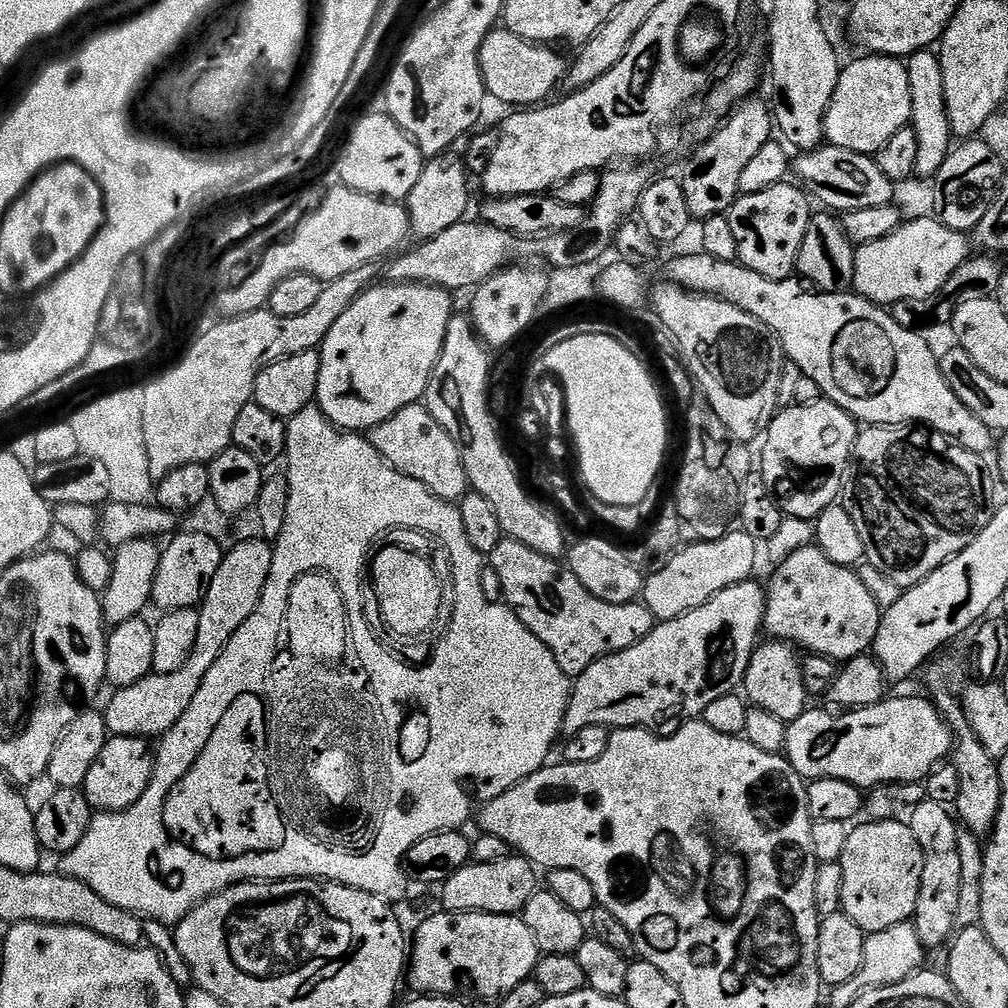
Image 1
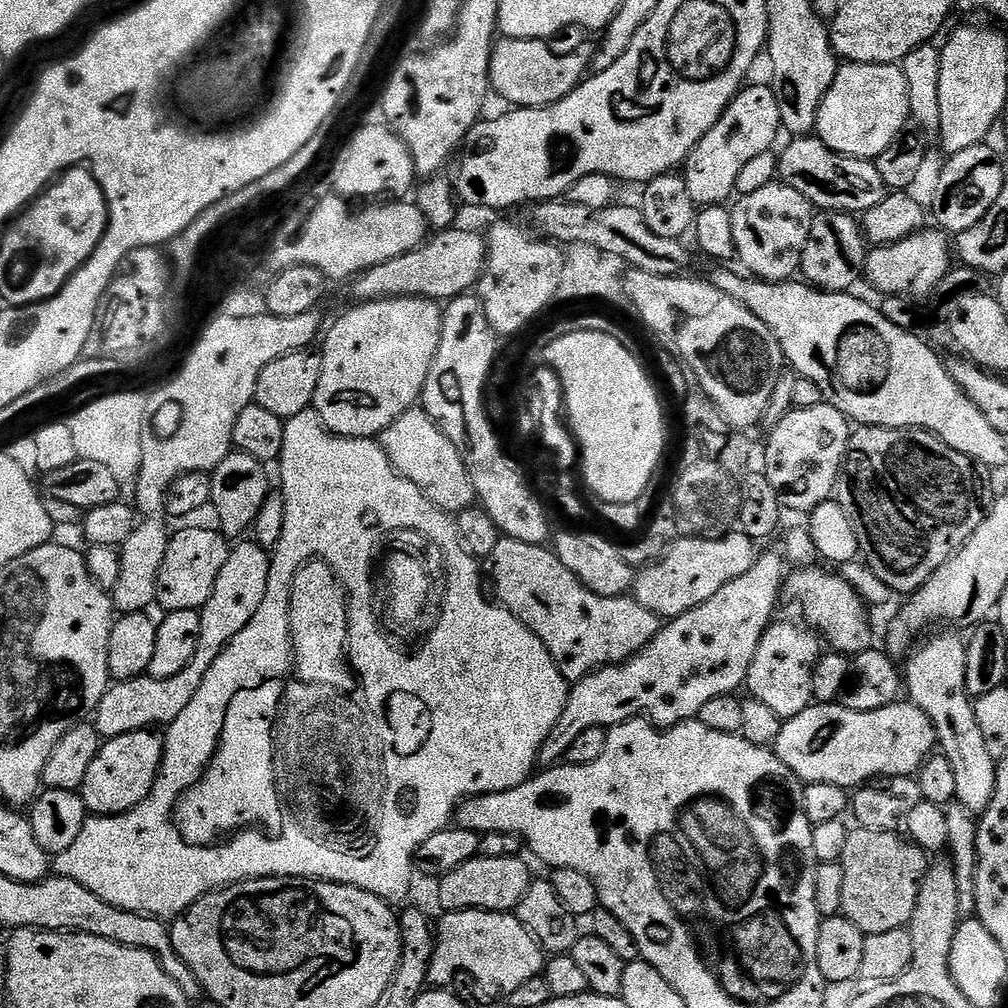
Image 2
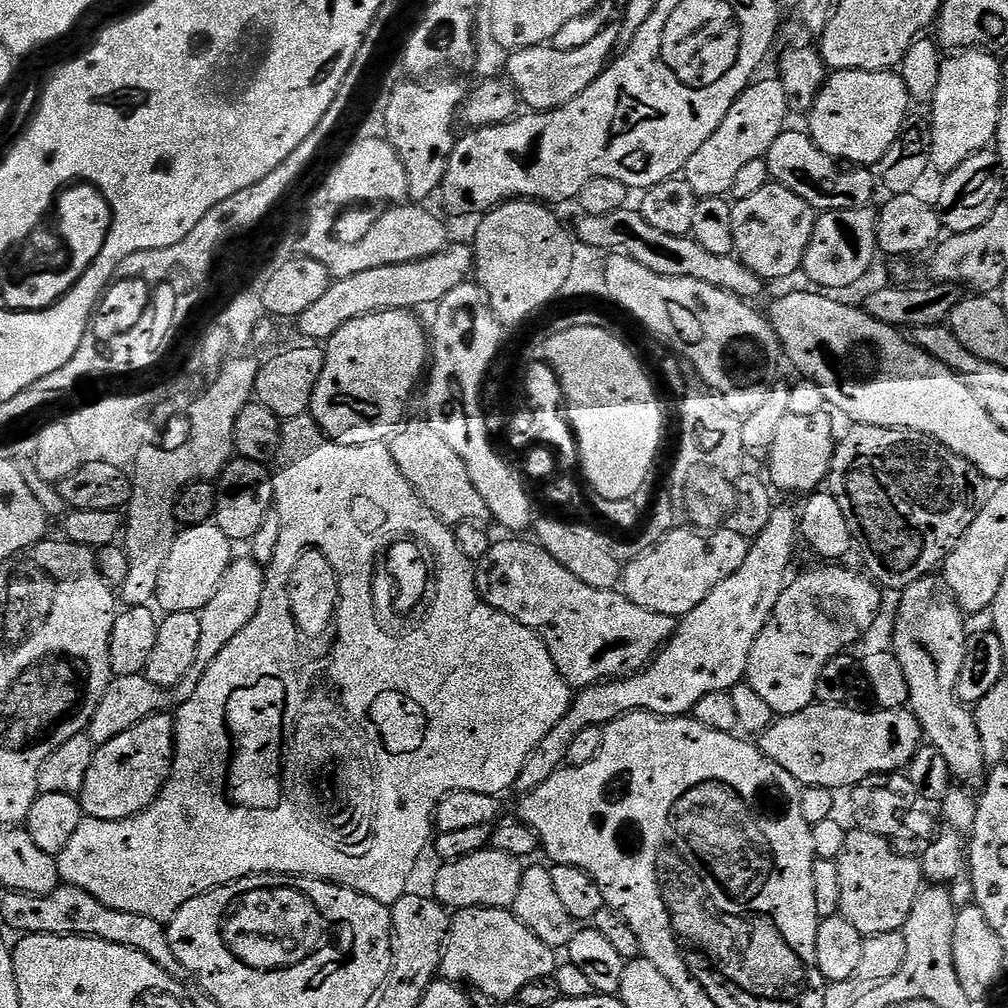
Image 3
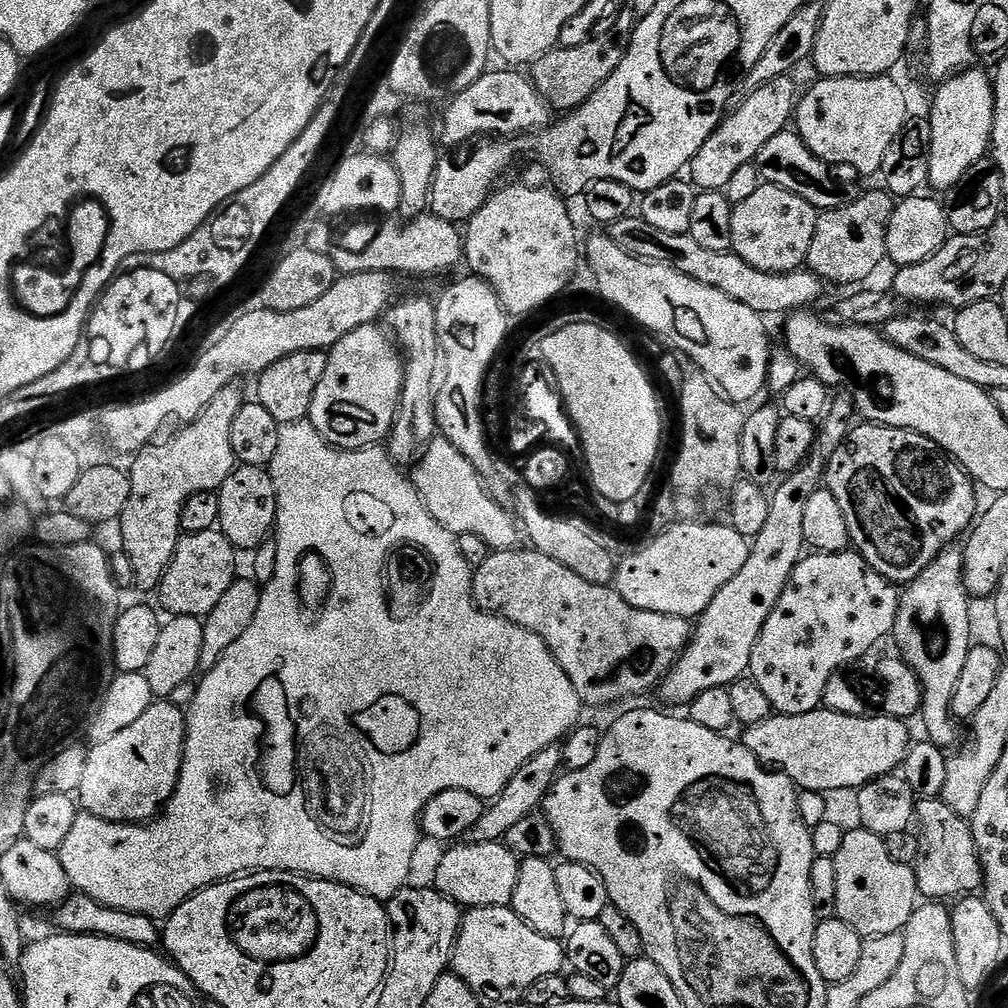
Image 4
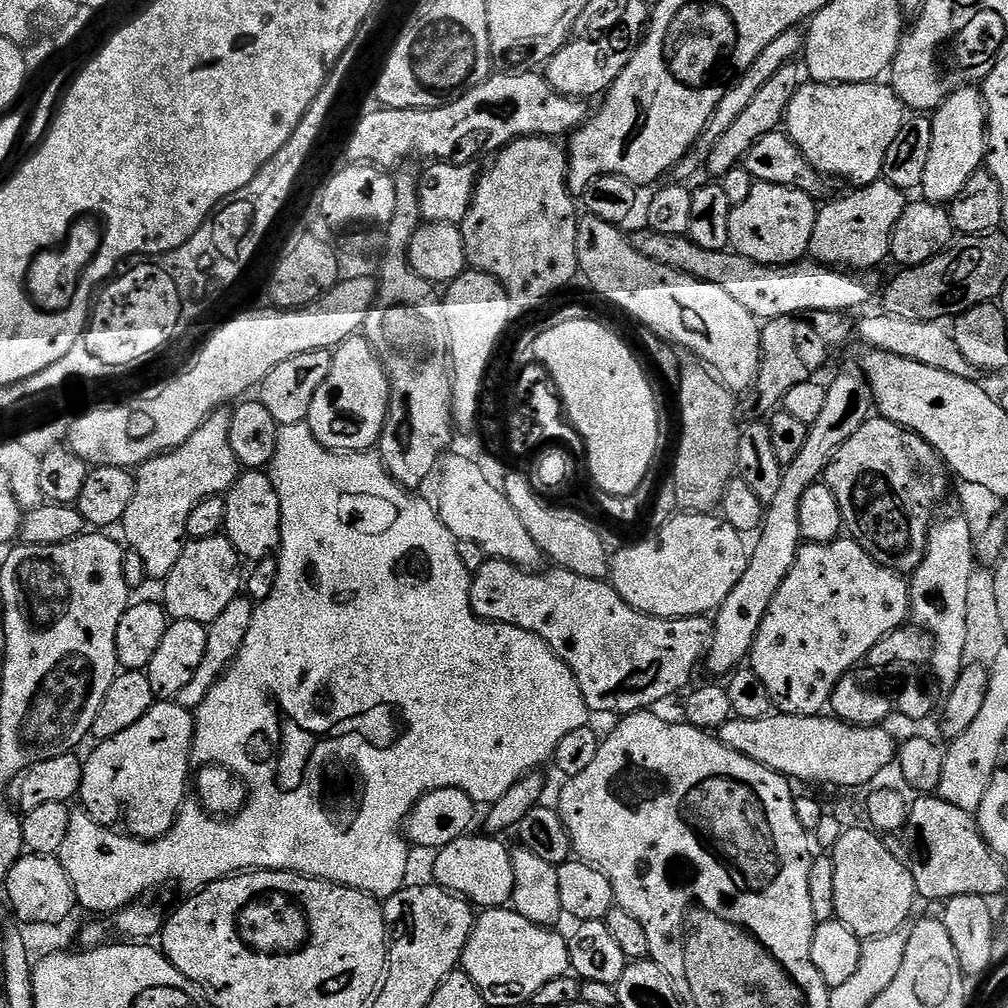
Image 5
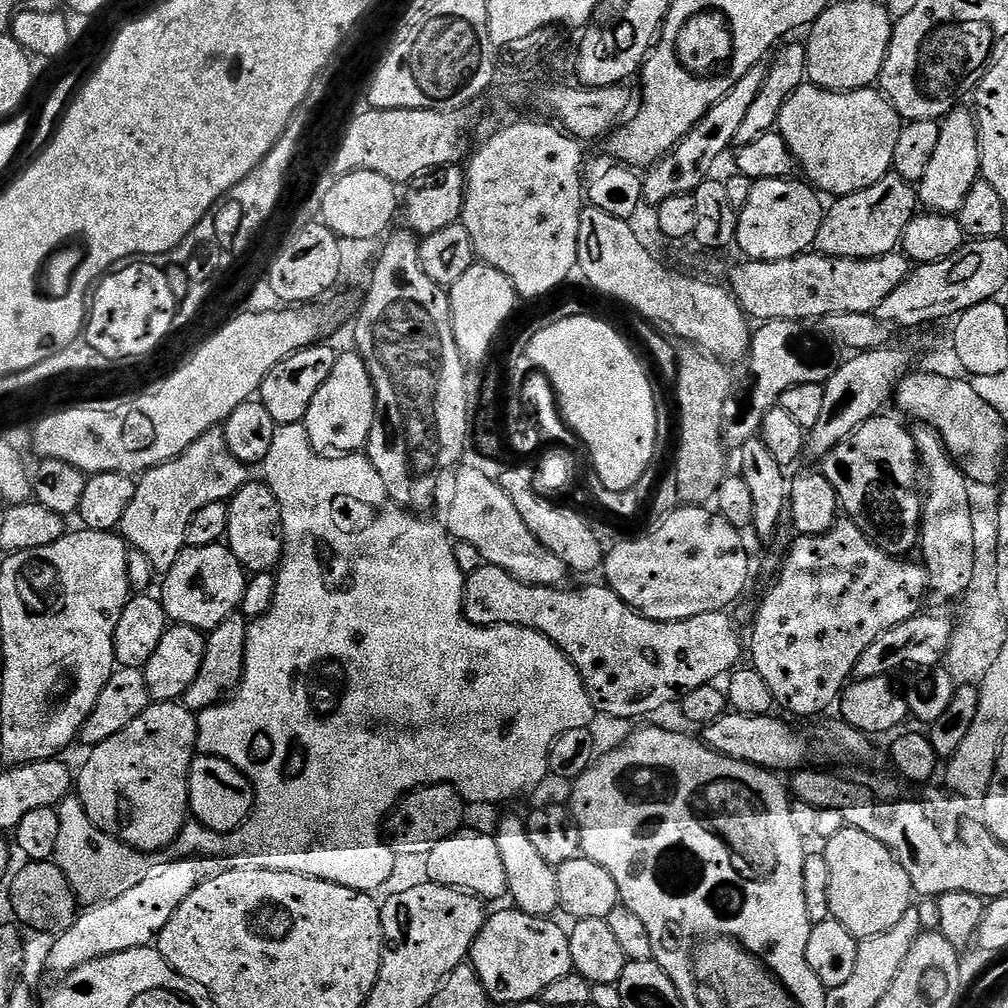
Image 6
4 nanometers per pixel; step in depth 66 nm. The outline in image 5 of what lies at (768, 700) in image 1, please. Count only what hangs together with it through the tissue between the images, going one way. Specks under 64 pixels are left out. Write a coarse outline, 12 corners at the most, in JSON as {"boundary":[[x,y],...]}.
{"boundary":[[851,538],[805,543],[752,643],[786,716],[910,616],[909,581]]}

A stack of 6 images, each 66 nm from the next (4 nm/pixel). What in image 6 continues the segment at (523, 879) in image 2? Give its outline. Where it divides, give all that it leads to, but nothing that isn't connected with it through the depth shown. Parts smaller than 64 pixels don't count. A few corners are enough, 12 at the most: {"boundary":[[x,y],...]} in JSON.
{"boundary":[[495,835],[428,851],[427,879],[485,902],[508,896]]}

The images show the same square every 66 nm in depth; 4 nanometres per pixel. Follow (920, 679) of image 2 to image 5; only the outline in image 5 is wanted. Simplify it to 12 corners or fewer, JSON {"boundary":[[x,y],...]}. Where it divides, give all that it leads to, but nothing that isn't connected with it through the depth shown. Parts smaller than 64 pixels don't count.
{"boundary":[[937,519],[910,576],[910,620],[947,690],[966,659],[977,537]]}

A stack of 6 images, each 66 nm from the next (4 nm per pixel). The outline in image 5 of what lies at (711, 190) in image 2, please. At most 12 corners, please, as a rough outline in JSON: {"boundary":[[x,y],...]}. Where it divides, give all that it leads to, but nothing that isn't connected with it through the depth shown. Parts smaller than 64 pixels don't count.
{"boundary":[[782,66],[714,142],[706,165],[723,178],[758,138],[785,123],[802,68]]}

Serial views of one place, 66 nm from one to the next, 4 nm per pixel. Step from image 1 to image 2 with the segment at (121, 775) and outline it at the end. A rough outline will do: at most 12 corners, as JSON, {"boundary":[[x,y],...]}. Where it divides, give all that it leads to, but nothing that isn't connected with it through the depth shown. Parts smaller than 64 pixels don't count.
{"boundary":[[145,730],[104,740],[79,788],[93,816],[148,797],[164,738]]}

